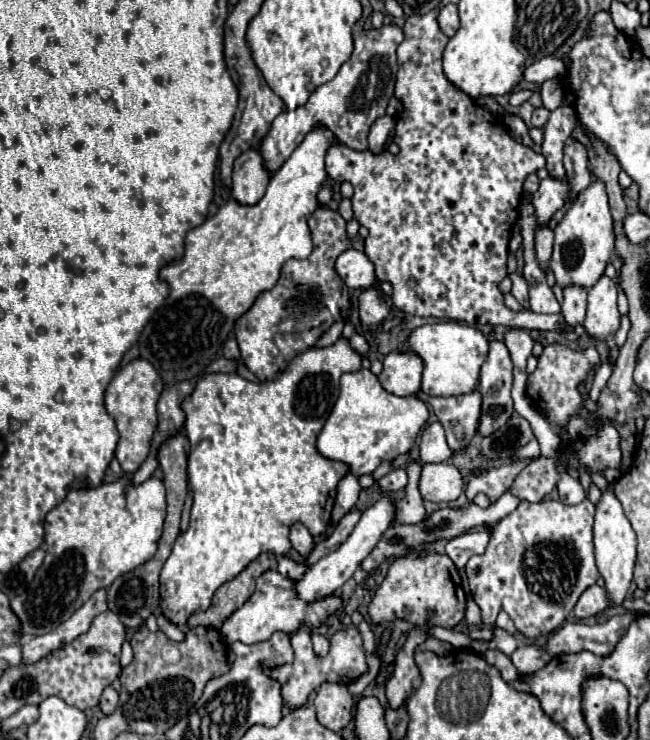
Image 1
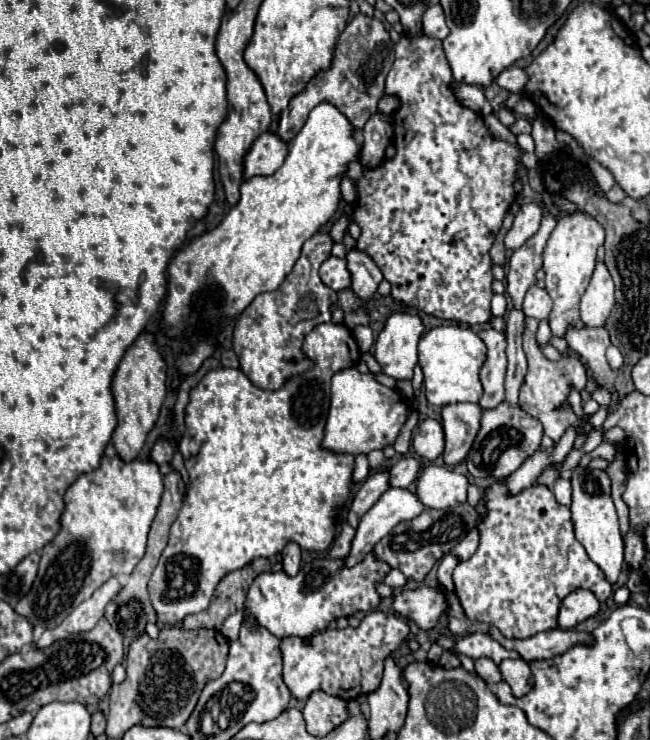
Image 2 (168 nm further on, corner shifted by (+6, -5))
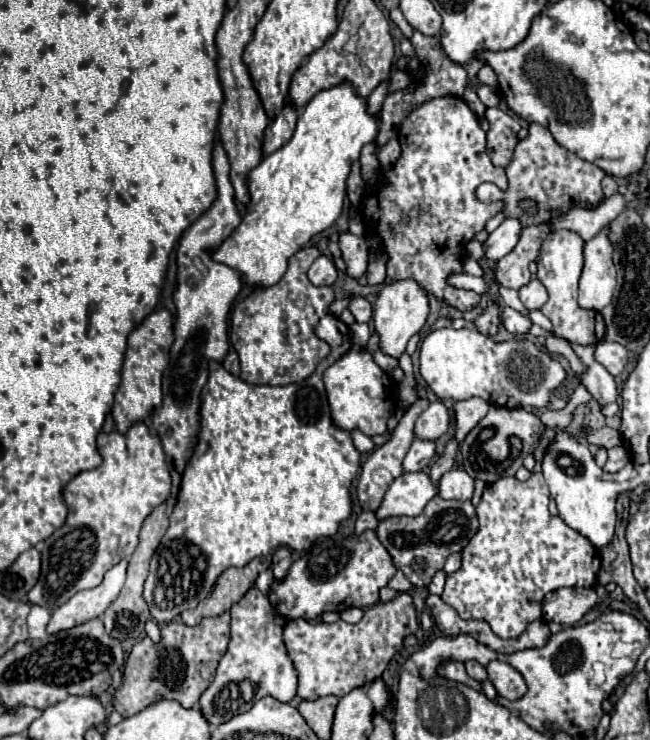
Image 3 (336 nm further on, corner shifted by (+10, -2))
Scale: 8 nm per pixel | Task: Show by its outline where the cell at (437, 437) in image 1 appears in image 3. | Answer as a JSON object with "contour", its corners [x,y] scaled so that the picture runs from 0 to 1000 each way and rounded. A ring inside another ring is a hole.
{"contour":[[[680,542],[662,545],[662,550],[640,569],[640,591],[646,593],[674,593],[692,580],[692,555]]]}

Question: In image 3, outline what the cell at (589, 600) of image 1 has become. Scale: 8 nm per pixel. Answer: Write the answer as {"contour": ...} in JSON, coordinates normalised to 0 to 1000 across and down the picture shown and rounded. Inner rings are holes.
{"contour":[[[865,793],[846,799],[834,812],[834,836],[862,845],[889,842],[898,828],[917,815],[917,799],[895,793]]]}

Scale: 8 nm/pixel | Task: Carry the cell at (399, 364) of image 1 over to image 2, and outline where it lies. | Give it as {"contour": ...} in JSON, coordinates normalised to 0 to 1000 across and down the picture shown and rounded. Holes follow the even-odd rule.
{"contour":[[[609,422],[594,432],[591,446],[585,449],[582,459],[578,459],[578,473],[575,473],[575,484],[582,486],[582,492],[588,495],[588,503],[600,511],[612,514],[634,514],[637,508],[637,495],[643,492],[643,459],[652,449],[649,432],[643,427],[634,424],[622,424],[622,422]]]}

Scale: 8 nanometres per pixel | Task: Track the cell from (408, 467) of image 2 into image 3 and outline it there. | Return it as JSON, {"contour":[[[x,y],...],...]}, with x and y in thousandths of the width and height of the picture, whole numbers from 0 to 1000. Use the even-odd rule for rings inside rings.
{"contour":[[[637,593],[625,618],[622,618],[622,636],[649,636],[655,628],[662,628],[662,623],[671,615],[671,596],[649,596],[649,593]]]}

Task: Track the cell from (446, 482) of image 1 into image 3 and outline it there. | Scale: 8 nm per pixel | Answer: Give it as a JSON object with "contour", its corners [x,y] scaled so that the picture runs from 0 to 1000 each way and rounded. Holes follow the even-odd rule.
{"contour":[[[695,634],[680,642],[674,653],[674,664],[683,674],[720,677],[729,669],[729,647],[711,634]]]}

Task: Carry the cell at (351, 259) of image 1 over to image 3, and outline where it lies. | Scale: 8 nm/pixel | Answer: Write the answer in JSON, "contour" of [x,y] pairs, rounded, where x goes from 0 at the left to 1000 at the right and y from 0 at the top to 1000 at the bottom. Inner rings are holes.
{"contour":[[[492,345],[474,364],[474,377],[483,385],[511,385],[520,374],[520,366],[514,361],[514,353],[502,345]]]}

